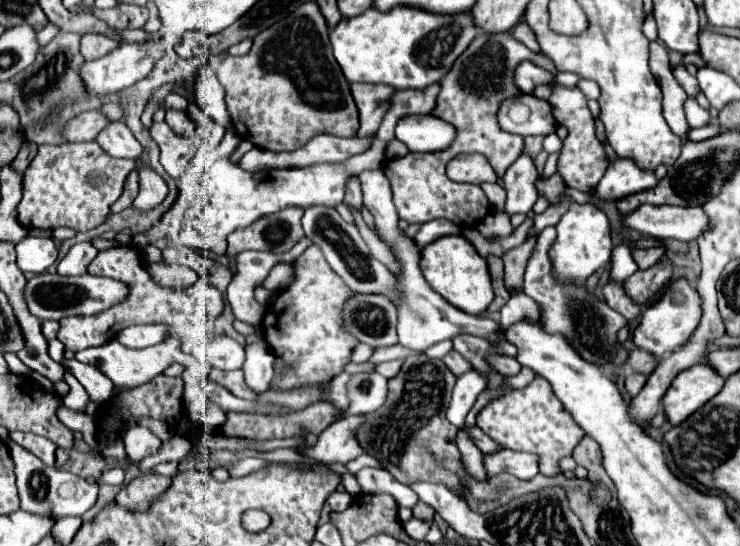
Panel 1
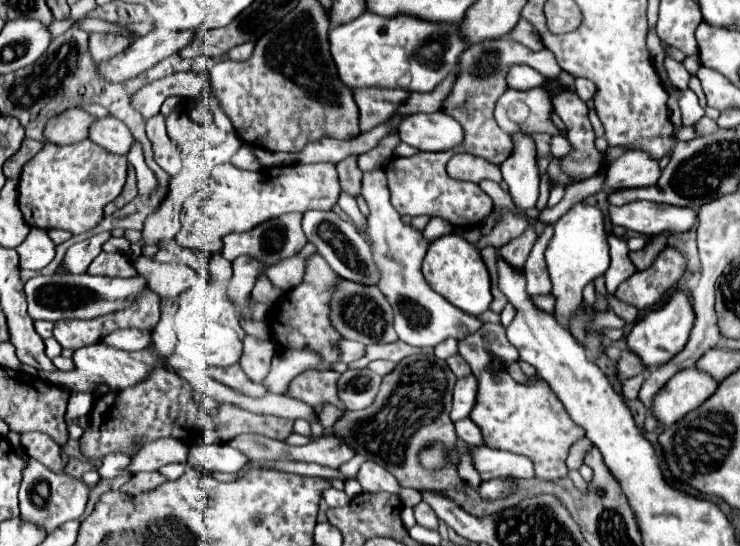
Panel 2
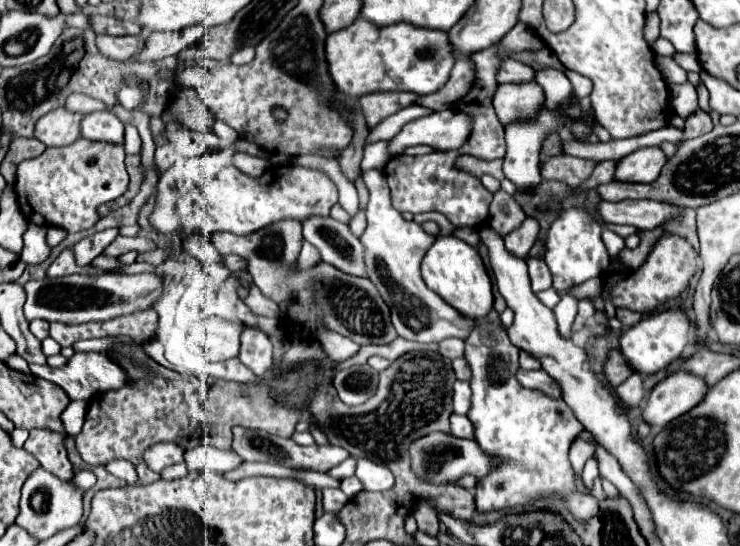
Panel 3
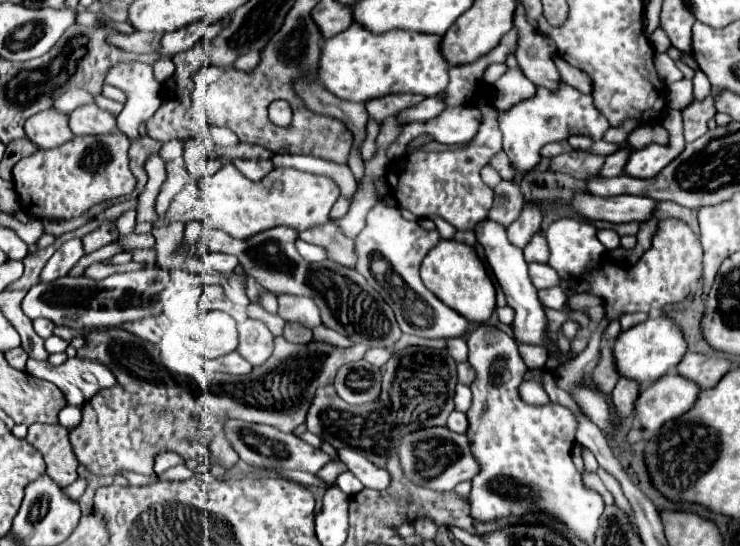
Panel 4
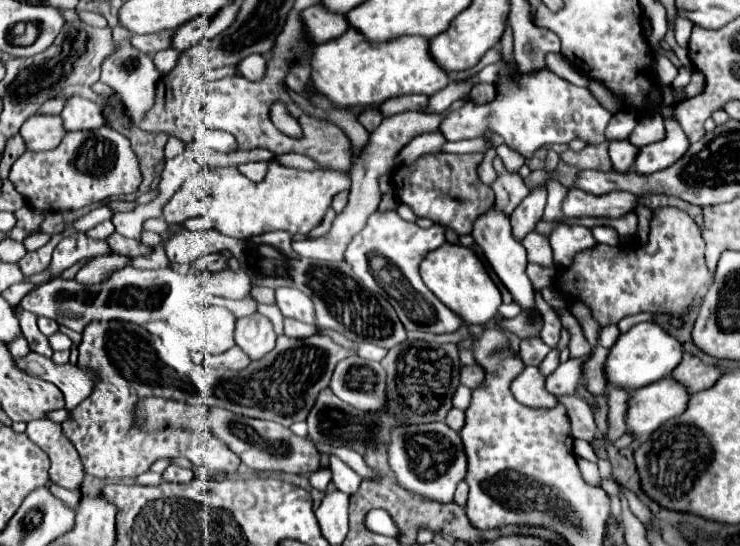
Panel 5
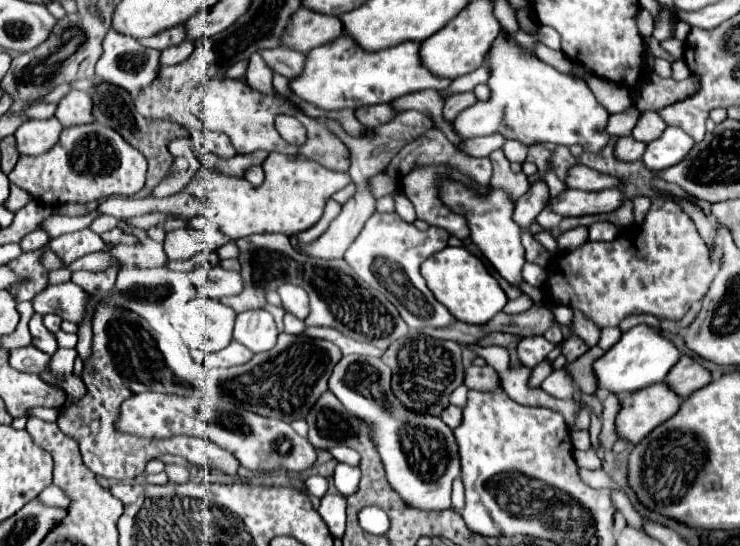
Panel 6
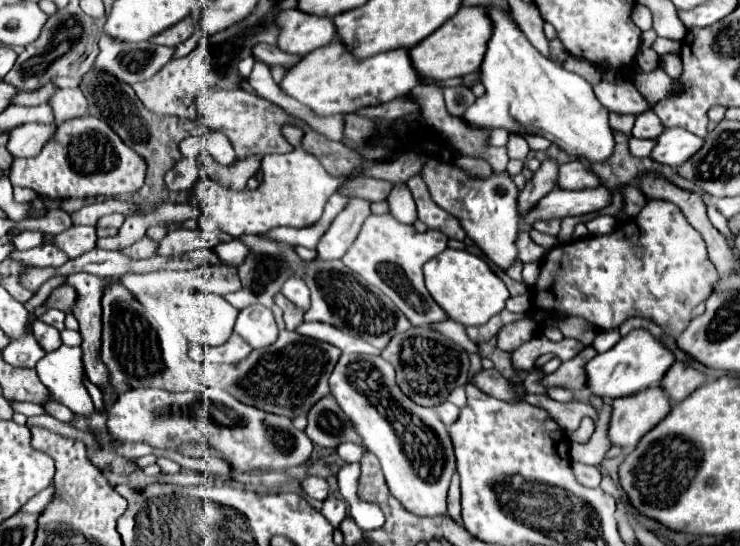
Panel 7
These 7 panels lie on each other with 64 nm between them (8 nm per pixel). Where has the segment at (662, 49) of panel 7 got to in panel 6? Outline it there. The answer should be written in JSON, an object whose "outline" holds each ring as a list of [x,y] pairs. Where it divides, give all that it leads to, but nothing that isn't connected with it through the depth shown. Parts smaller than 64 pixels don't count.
{"outline":[[[670,38],[670,40],[664,40],[662,42],[662,48],[666,48],[674,58],[682,58],[682,54],[684,54],[684,44],[680,42],[680,40],[676,40],[676,38]]]}

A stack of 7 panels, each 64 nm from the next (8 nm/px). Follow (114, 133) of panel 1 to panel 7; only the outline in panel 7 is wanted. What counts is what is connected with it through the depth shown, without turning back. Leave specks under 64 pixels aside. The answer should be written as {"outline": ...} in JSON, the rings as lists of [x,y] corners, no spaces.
{"outline":[[[60,88],[52,96],[50,106],[52,106],[54,116],[56,116],[56,120],[60,124],[64,120],[86,116],[86,112],[88,112],[88,100],[84,98],[84,94],[78,88],[76,90],[72,90],[72,88]]]}

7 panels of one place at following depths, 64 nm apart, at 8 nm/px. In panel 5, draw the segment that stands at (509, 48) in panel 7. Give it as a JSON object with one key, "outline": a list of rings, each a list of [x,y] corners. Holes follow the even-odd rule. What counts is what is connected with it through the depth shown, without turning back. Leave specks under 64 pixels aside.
{"outline":[[[502,66],[500,72],[500,90],[494,102],[476,104],[469,102],[459,110],[452,110],[440,122],[440,132],[448,142],[478,138],[486,130],[498,132],[504,138],[504,144],[530,160],[534,152],[546,144],[568,144],[574,138],[582,138],[588,144],[604,142],[604,128],[612,114],[592,96],[588,88],[576,88],[574,84],[554,76],[550,70],[540,70],[534,74],[520,74],[512,80]],[[572,116],[572,122],[568,118]],[[566,120],[566,122],[564,122]]]}

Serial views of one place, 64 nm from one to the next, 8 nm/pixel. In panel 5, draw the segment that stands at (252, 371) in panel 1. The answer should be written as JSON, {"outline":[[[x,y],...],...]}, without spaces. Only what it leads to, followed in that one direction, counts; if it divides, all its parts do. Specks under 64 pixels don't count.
{"outline":[[[252,314],[236,322],[236,346],[240,346],[250,360],[260,360],[260,356],[266,356],[274,348],[274,342],[276,334],[268,318]]]}

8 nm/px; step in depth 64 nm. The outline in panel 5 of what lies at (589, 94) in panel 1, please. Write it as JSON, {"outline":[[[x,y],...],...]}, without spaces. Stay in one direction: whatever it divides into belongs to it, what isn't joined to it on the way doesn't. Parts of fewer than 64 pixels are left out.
{"outline":[[[546,56],[546,62],[548,62],[548,68],[550,68],[556,76],[568,80],[570,84],[588,88],[590,78],[588,78],[584,72],[580,72],[580,68],[576,68],[572,62],[568,62],[564,56]]]}

